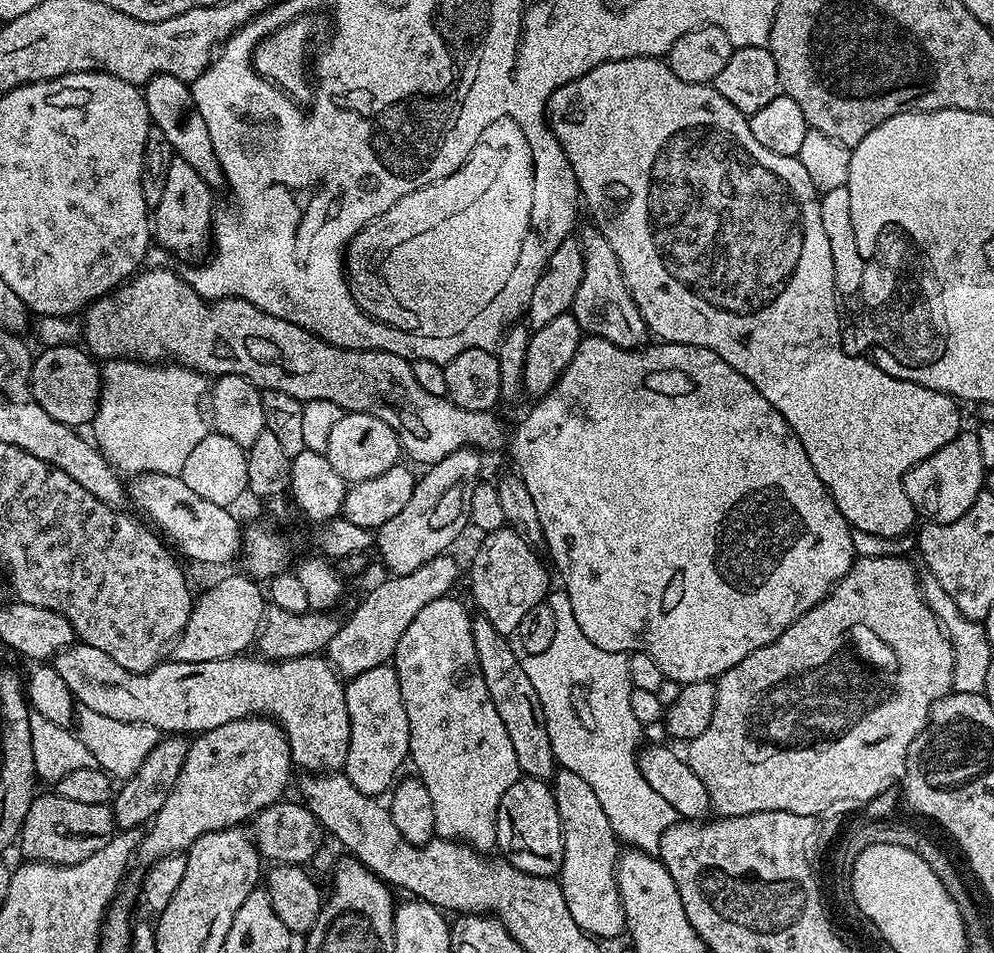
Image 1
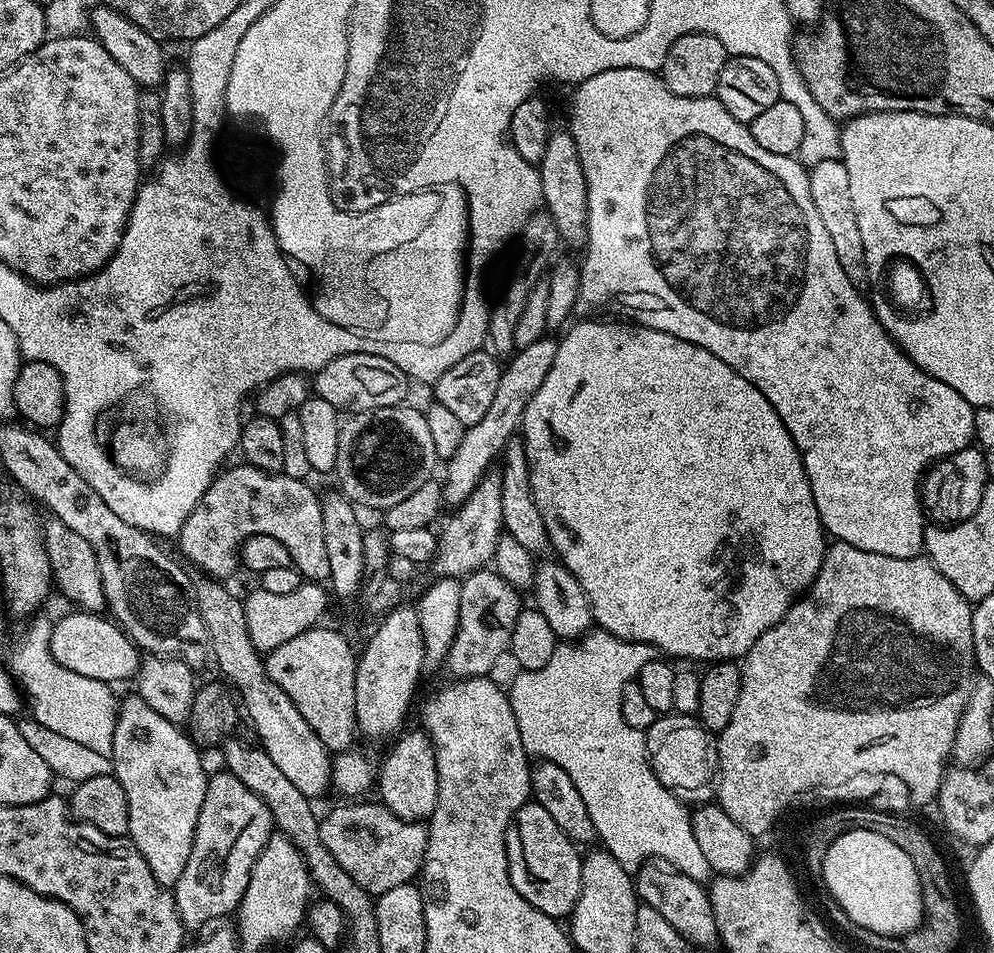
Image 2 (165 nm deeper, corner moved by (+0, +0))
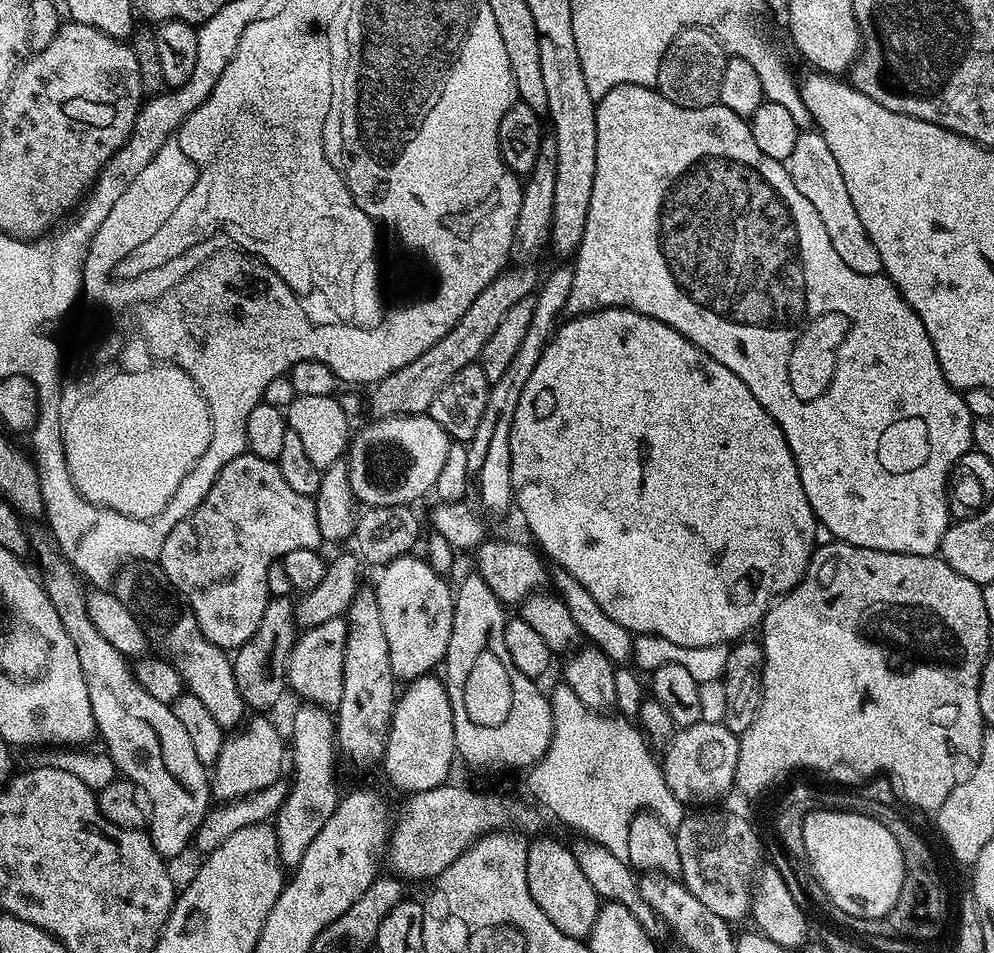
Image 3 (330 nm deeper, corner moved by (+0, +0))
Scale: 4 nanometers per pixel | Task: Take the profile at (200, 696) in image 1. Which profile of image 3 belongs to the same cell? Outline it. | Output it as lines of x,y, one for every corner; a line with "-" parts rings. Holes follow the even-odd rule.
344,616
330,618
322,626
305,628
296,637
296,645
288,659
287,687
301,697
301,701
317,704
320,708
339,709
342,702
342,666
346,654
346,630
348,621

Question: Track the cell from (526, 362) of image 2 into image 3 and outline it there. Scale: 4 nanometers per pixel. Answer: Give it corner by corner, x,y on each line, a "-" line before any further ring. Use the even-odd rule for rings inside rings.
623,84
597,100
596,121
598,166
594,170
594,194
590,194
588,232
576,249
572,268
574,286
570,298
566,298
564,312
574,317
597,312
600,308
632,308
678,330
678,334
694,342
694,346
710,354
714,362
722,362
726,370
738,374
738,378
750,386
750,394
762,402
766,414
778,422
790,446
790,454
794,454
802,490
806,490
806,498
823,531
825,528
832,535
829,537
870,550
937,555
950,523
948,473
954,462
972,448
974,417
963,395
946,382
942,366
938,366
938,354
934,354
934,342
930,342
930,334
926,334
926,326
922,326
922,318
914,314
906,298
896,289
896,283
883,274
858,274
838,258
830,234
826,234
826,226
822,226
822,218
818,218
818,210
810,206
803,194
798,194
798,186
794,186
787,167
758,150
751,123
726,105
717,102
701,108
679,108
661,96
655,87

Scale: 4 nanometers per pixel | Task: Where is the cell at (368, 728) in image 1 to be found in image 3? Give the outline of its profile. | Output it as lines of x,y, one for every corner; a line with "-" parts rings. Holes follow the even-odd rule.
410,555
399,556
398,559
390,561
389,564
383,565
379,569
380,577
374,581
374,587
376,590
376,597
378,598
378,611
382,614
382,626
386,633
386,643
390,650
390,670
392,671
392,675
396,677
397,681
407,682
409,680
417,680
420,676
427,676
429,673
433,671
432,668
436,663
438,665
445,659
447,654
447,646
450,644
450,636
451,636
451,624
454,622
454,610
455,610
455,602
453,600
454,597
454,588
451,584
448,585
443,575
435,572
434,569
428,564
427,559
419,560
416,557
412,557

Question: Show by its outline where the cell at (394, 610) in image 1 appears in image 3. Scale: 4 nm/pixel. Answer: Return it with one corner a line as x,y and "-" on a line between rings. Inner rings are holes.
568,266
554,269
545,280
543,277
539,281
538,291
534,296
534,315
530,318
526,338
522,338
522,346
518,346
518,354
514,354
510,367
502,373
502,378
491,381
486,407
481,420
478,421
478,430
474,430
474,438
467,441
468,487
474,496
476,492
475,503
479,511
489,517
490,515
500,516
508,507
510,509
513,507
514,497
510,478
510,426
514,426
514,410
518,410
518,398
522,398
522,390
526,387
534,366
538,366
538,358
542,358
544,348
558,327
557,321
561,319
566,298
570,298
570,290
573,286
574,274
572,268

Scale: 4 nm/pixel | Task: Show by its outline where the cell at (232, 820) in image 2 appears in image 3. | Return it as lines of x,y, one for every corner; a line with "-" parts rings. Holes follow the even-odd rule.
256,714
239,730
233,731
222,746
222,754
218,754
214,767
210,772
210,796
213,801
227,802
237,800
246,794
254,794
254,790
262,790
274,782
278,782
286,772
286,740
264,714

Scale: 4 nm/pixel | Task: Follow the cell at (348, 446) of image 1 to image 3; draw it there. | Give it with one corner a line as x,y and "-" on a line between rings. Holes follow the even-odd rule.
382,416
371,421
360,433
351,437
346,453
348,481
361,505
415,505
419,496
435,489
450,438
434,418
418,416

